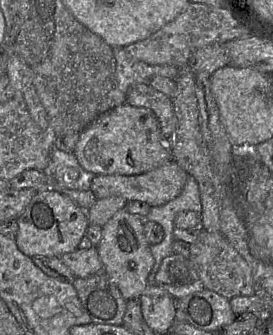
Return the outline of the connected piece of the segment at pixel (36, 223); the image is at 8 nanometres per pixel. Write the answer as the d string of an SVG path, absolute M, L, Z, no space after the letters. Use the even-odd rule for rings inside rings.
M51 188L37 191L17 223L16 244L22 253L31 258L61 257L75 251L89 226L87 211L67 195Z

